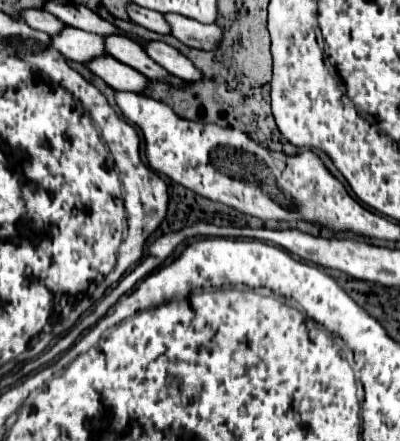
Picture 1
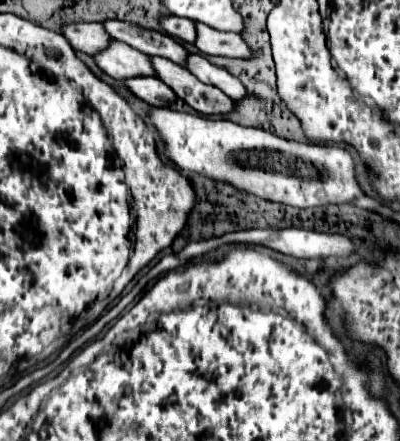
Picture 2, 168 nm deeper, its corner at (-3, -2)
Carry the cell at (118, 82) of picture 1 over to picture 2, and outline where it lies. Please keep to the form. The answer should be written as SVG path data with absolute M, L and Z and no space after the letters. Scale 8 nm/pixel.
M131 77L125 81L125 87L153 107L167 107L175 101L175 93L157 77Z

